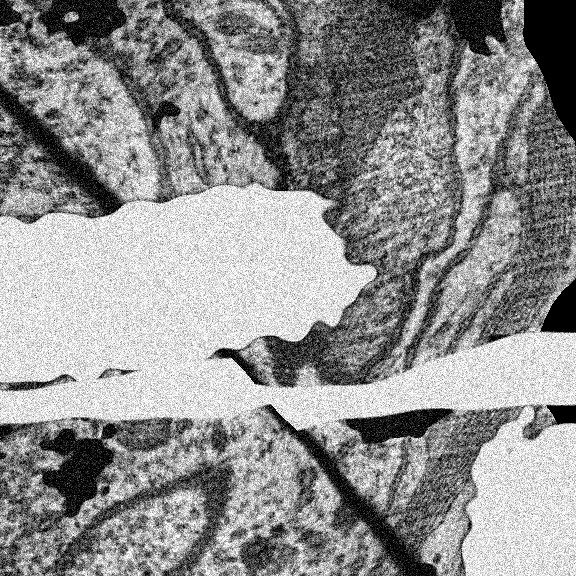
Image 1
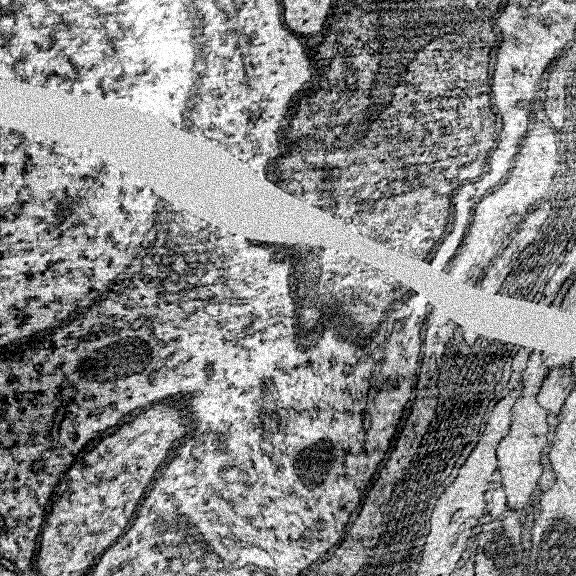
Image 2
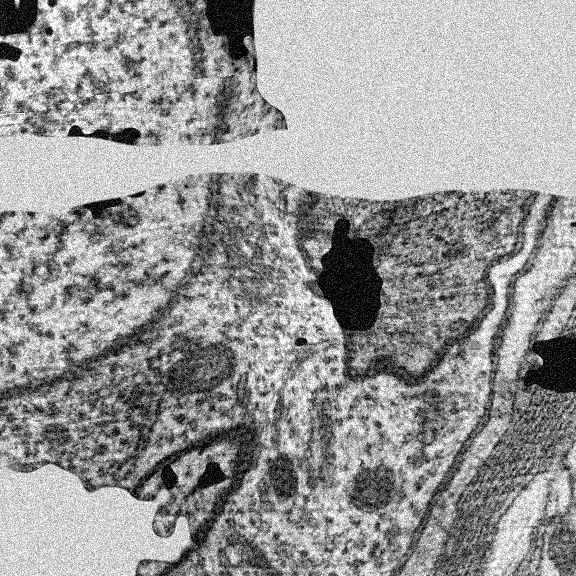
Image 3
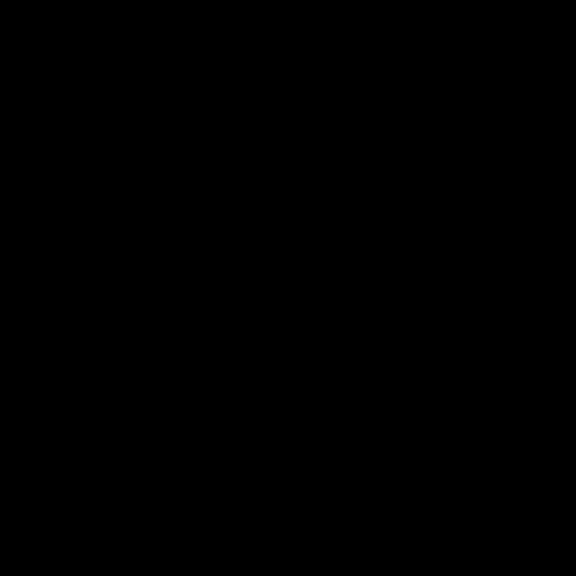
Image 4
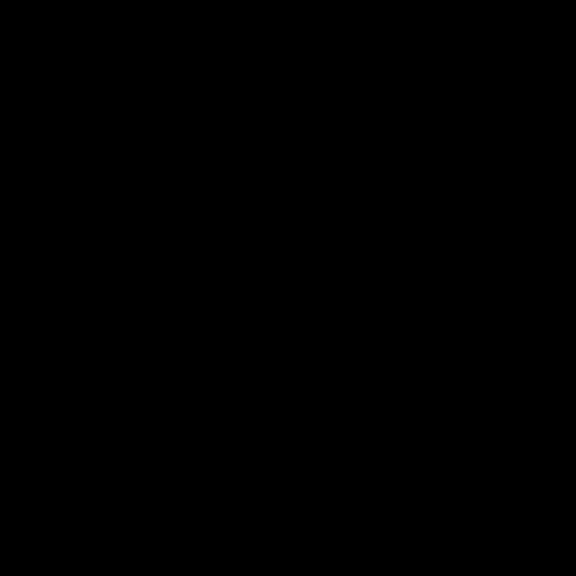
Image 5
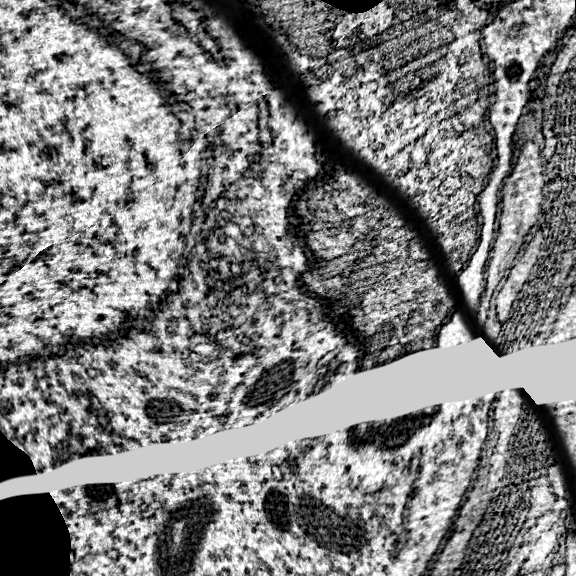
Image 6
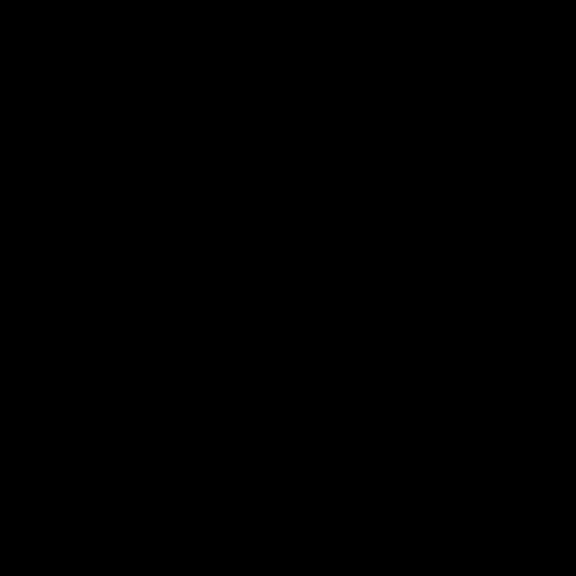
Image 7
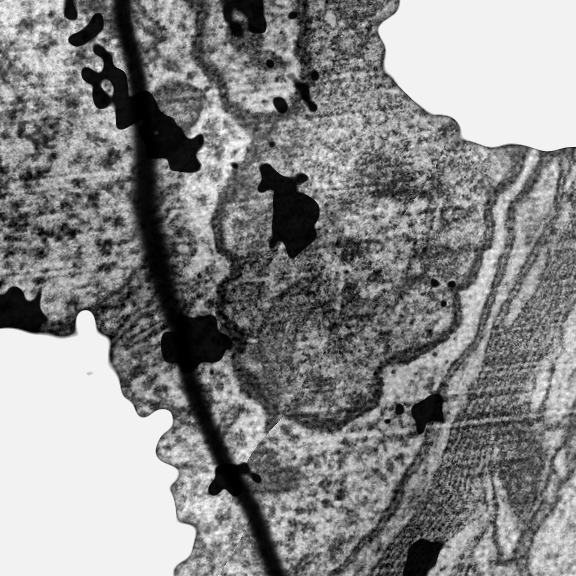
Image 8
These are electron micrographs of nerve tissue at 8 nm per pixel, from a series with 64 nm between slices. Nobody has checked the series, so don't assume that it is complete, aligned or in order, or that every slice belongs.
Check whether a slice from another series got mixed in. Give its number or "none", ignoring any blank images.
none

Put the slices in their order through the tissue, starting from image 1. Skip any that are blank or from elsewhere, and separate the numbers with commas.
1, 2, 3, 6, 8

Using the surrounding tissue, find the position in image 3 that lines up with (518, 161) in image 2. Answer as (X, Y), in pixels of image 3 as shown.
(549, 235)

